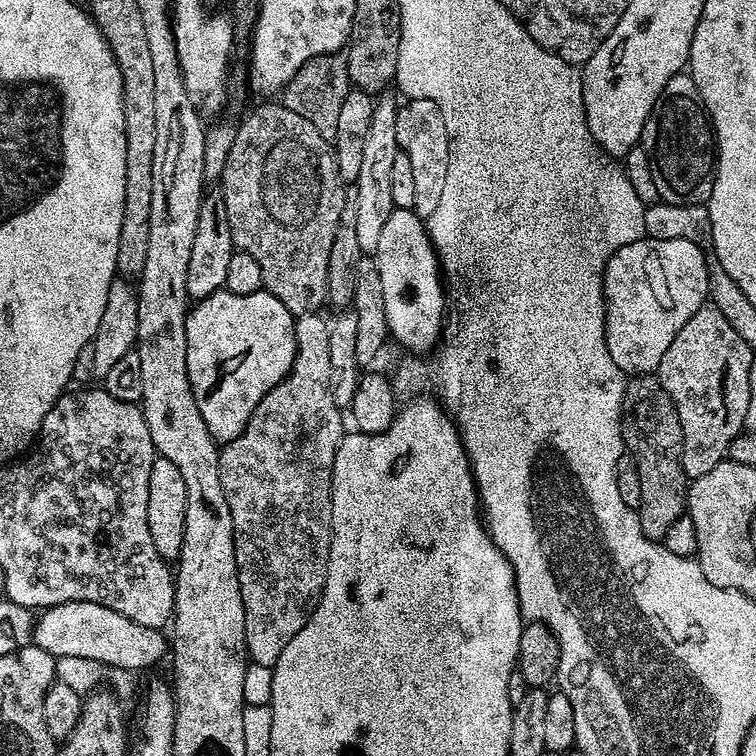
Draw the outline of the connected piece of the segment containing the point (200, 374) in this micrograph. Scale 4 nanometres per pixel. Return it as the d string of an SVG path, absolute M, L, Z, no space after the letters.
M221 290L210 294L204 300L195 301L191 305L186 318L186 370L190 374L190 386L194 390L194 402L198 402L198 411L202 414L202 422L206 422L206 430L210 430L210 434L221 445L229 444L234 438L238 438L238 434L242 434L246 430L246 422L250 422L250 414L254 414L258 402L262 402L262 398L266 398L266 394L270 394L270 390L274 390L274 386L278 386L278 382L287 378L295 357L296 317L269 292L261 290L254 294L230 294Z

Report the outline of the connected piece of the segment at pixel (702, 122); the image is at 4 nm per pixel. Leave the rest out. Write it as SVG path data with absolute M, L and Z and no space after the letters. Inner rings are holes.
M687 71L670 78L662 94L658 94L658 102L654 102L654 110L650 110L646 118L642 145L648 155L654 183L658 186L658 194L663 203L678 206L707 205L716 177L716 137L712 131L712 122L704 110L702 98L698 94L698 86L694 86L694 78Z

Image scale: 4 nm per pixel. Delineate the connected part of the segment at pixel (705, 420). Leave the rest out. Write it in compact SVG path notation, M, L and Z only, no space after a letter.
M706 302L694 314L694 318L690 318L690 322L686 322L686 326L682 326L682 330L678 330L678 334L674 334L674 342L670 342L670 347L666 350L666 354L662 354L662 362L658 369L660 384L666 390L666 394L670 398L670 402L674 402L674 410L678 410L678 422L682 422L682 470L689 481L702 478L702 474L706 474L710 470L714 470L714 466L718 466L728 455L728 447L730 442L734 442L734 438L745 431L744 423L746 422L746 410L750 410L750 366L754 363L754 350L750 346L746 346L746 342L742 342L741 336L732 329L730 322L726 322L722 310L718 310L715 304Z

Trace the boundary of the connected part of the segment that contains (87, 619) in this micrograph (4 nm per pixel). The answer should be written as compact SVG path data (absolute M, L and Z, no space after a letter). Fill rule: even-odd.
M62 602L45 608L35 617L32 639L35 647L46 650L51 656L92 659L109 669L124 669L135 673L135 668L152 668L170 652L170 640L158 628L130 622L122 614L98 602Z

